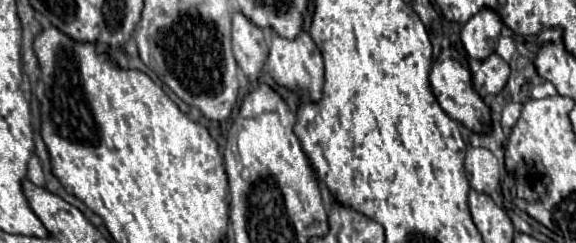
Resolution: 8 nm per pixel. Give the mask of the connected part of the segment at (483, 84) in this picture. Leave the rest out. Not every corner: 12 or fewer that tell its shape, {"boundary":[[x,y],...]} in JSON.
{"boundary":[[496,53],[474,75],[480,97],[498,95],[510,67]]}

